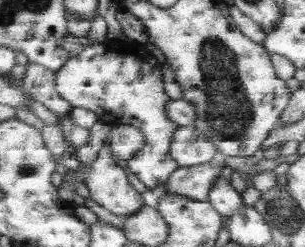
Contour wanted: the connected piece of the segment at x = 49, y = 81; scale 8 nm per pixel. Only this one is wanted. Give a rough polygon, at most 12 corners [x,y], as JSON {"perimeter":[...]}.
{"perimeter":[[26,63],[21,86],[52,112],[70,117],[74,106],[45,66]]}

